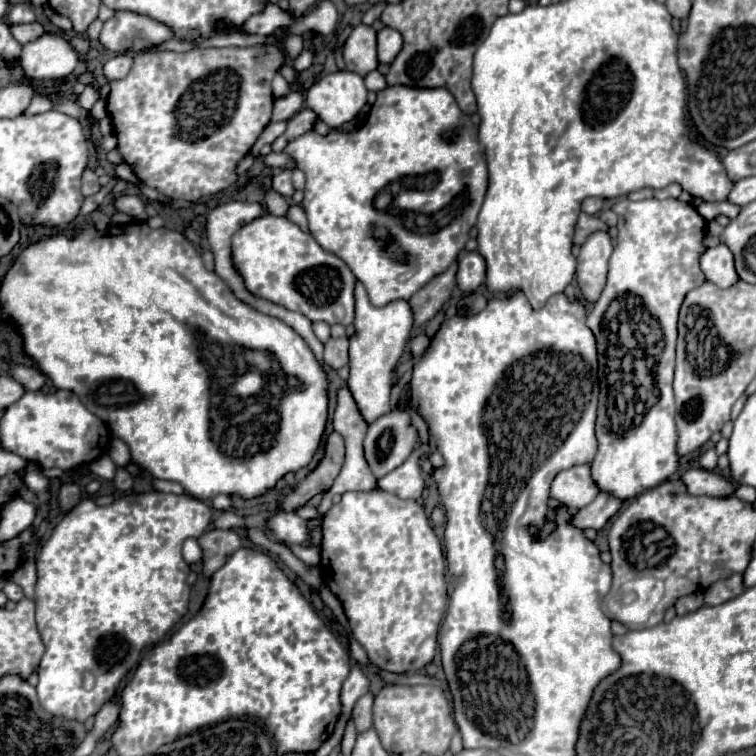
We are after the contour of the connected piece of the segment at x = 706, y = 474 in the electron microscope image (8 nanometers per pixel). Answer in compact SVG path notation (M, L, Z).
M689 468L681 474L681 482L689 494L709 494L709 496L733 496L735 486L727 482L721 474L703 470L703 468Z

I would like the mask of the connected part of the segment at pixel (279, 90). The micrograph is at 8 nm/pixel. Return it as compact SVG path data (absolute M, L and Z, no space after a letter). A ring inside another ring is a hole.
M276 74L276 77L272 81L273 95L276 98L283 97L290 93L290 84L285 80L281 74Z

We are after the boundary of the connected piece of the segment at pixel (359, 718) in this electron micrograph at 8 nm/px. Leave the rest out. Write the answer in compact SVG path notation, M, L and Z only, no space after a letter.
M367 692L365 696L361 696L353 708L353 720L355 720L355 726L357 726L357 732L365 732L373 726L371 722L371 706L373 706L373 694Z

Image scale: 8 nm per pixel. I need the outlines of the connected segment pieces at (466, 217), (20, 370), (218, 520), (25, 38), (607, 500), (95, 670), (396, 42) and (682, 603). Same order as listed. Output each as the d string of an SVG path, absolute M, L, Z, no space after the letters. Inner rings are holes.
M387 86L381 92L377 92L377 100L371 106L371 112L367 116L367 124L363 124L361 128L365 128L367 132L359 138L357 130L351 132L341 132L337 128L329 130L329 134L321 136L315 130L309 130L307 134L299 136L297 140L289 142L289 146L283 150L287 152L299 170L305 172L307 176L307 184L305 184L305 200L303 200L303 208L307 212L307 220L309 220L309 232L311 236L317 240L317 244L339 256L355 274L355 278L365 286L369 300L373 302L373 306L385 306L389 302L395 300L409 300L417 290L421 290L421 286L425 286L429 280L433 280L437 274L445 274L445 270L449 270L449 266L457 260L459 252L465 248L467 240L469 240L469 230L473 228L477 214L481 210L481 202L485 198L487 192L487 164L485 164L485 156L483 156L483 146L477 140L477 126L471 122L471 118L467 114L463 114L455 102L455 98L449 94L449 90L445 88L411 88L411 86ZM447 130L465 130L465 136L461 140L449 142L443 138L443 132ZM459 194L463 194L463 198L469 198L469 204L463 204L461 208L447 208Z
M15 366L13 378L19 380L19 384L25 386L25 390L31 390L31 392L39 392L45 386L45 376L33 370L31 366Z
M223 512L223 514L215 514L215 528L233 528L239 526L242 530L242 535L247 537L247 527L244 524L244 519L235 512Z
M33 22L33 24L17 24L17 26L9 24L9 30L11 30L13 38L17 38L19 44L27 44L27 42L39 38L45 32L45 28L39 22Z
M599 492L597 498L581 508L577 514L573 514L569 518L569 524L571 526L577 526L579 530L587 530L587 528L595 528L595 530L601 530L607 520L623 506L623 500L617 500L617 498L611 498L609 494L605 492Z
M147 492L147 494L129 494L129 496L119 496L113 504L109 506L97 506L95 500L85 498L79 506L75 506L65 518L53 528L51 536L43 542L39 556L37 556L37 584L35 584L35 598L37 598L37 628L39 634L45 642L45 654L39 664L39 684L37 684L37 694L41 706L55 716L63 718L75 718L85 722L91 714L95 714L105 700L109 700L121 678L139 662L141 652L159 640L165 638L165 634L173 628L175 622L181 620L181 616L187 612L187 602L189 602L189 592L191 588L187 586L187 574L189 574L189 564L181 556L181 546L185 538L199 538L207 526L211 524L211 508L201 502L199 498L193 498L191 494L163 494L163 492Z
M381 28L377 32L377 52L379 52L379 62L385 62L385 64L391 64L393 58L399 54L403 46L403 38L401 38L401 32L399 30L393 30L393 28Z
M691 594L691 596L683 596L677 600L675 604L675 610L677 614L691 614L693 610L699 610L703 604L703 594Z

